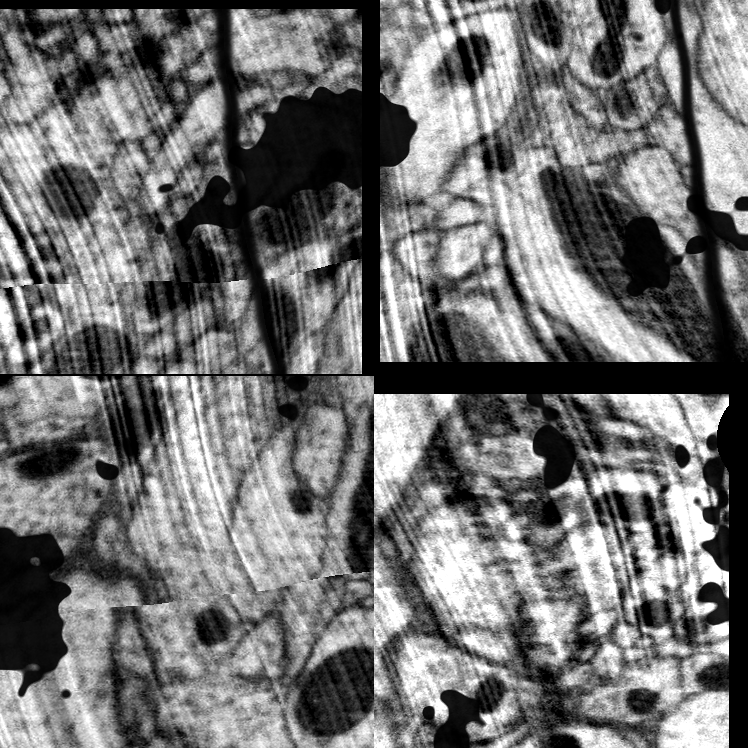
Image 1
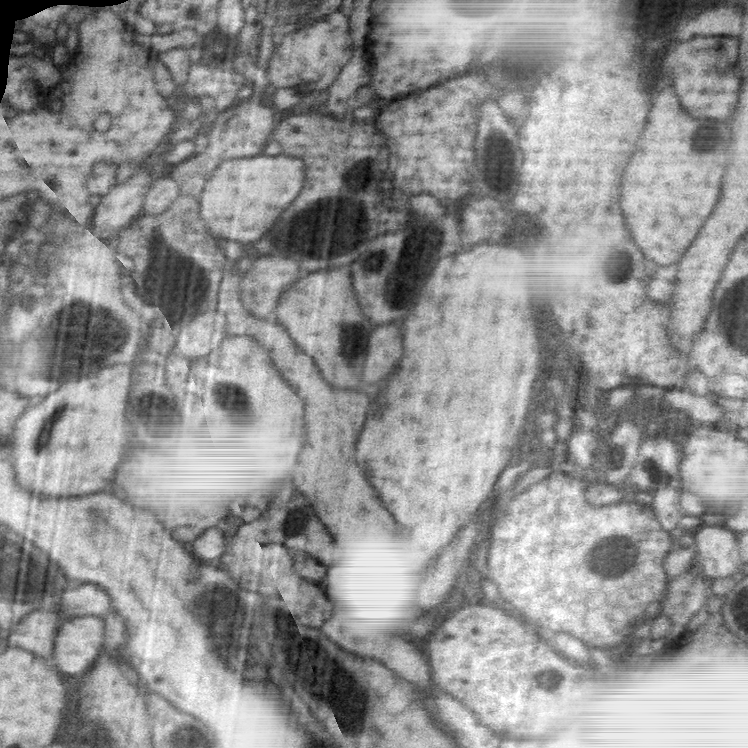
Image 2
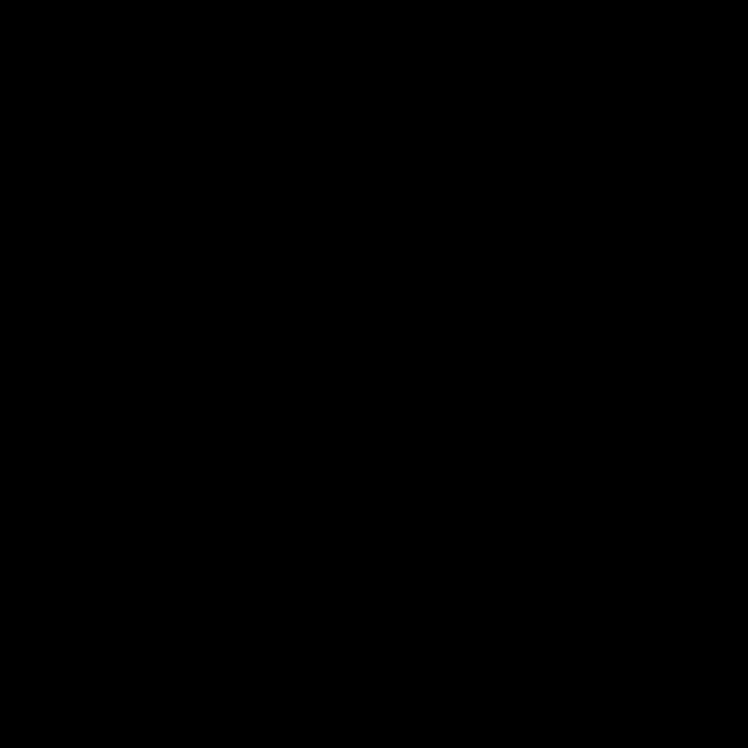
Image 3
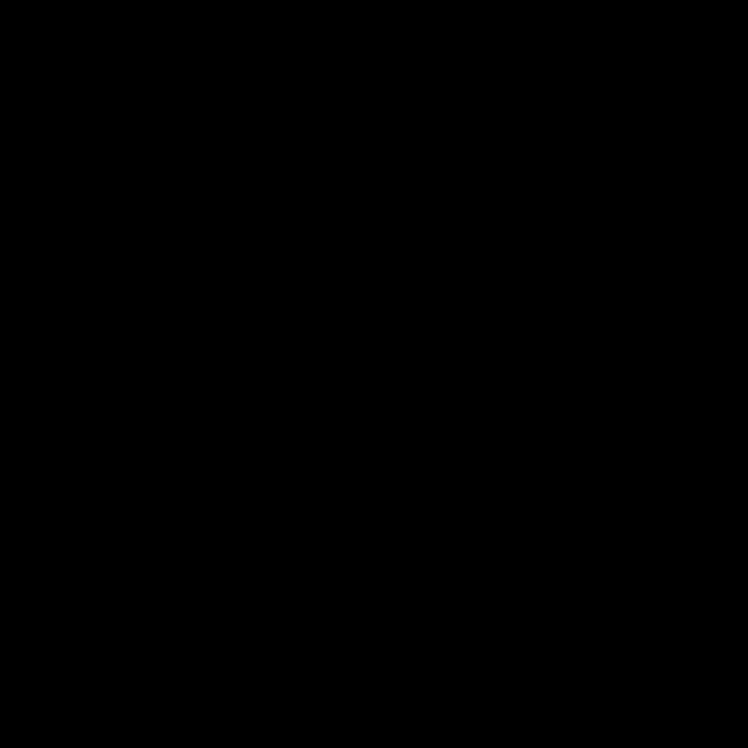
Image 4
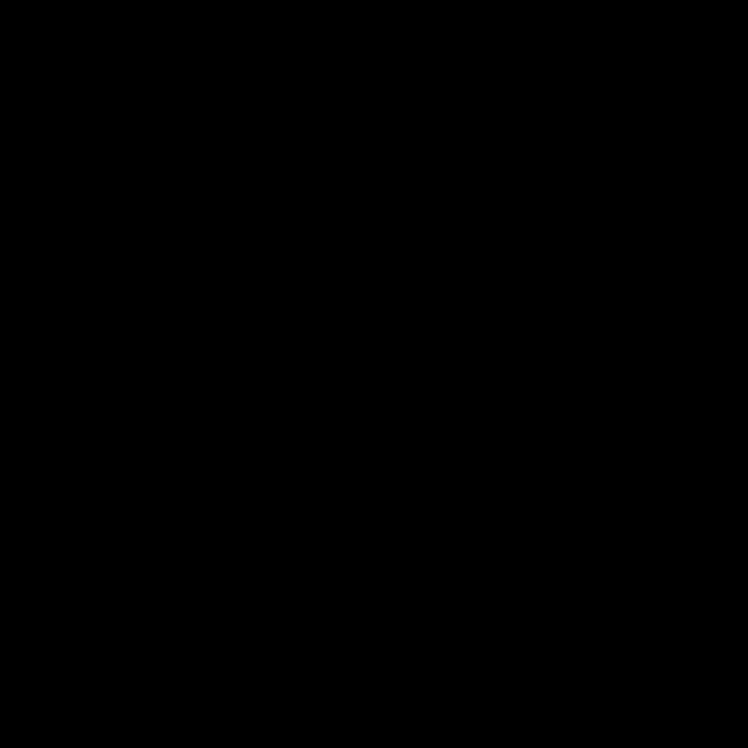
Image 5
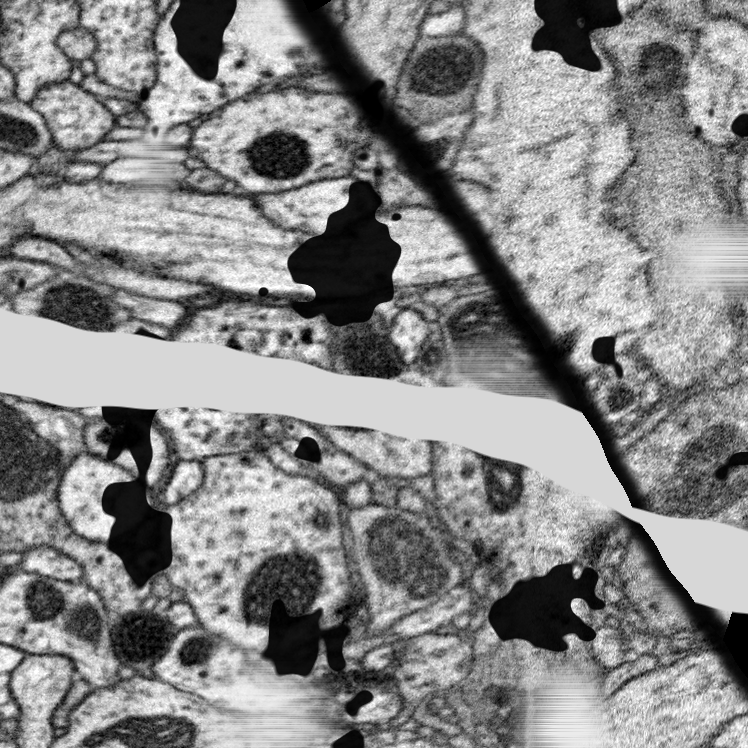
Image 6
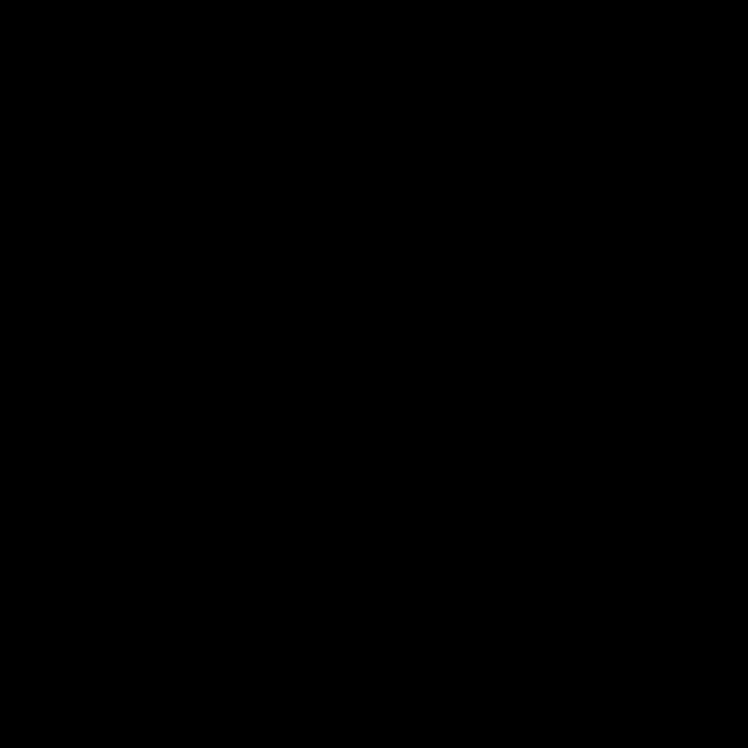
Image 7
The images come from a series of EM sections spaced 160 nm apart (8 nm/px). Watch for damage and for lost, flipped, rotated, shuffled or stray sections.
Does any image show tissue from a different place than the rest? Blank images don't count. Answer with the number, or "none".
6

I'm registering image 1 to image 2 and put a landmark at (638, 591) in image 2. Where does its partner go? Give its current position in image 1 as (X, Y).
(582, 610)

